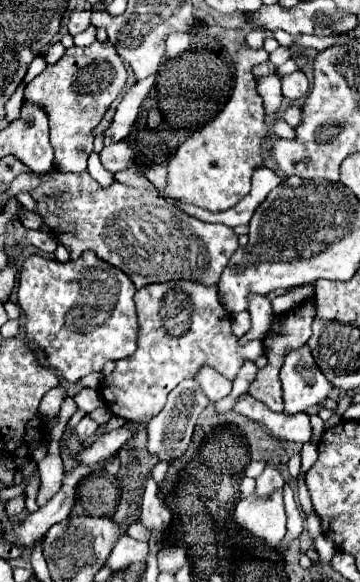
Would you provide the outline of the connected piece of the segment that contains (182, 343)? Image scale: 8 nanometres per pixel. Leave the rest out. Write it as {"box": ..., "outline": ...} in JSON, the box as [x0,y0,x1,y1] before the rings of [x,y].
{"box":[101,282,263,422],"outline":[[[165,282],[165,284],[149,284],[135,294],[135,306],[137,306],[137,320],[139,320],[139,332],[137,332],[137,350],[129,358],[117,360],[115,370],[103,378],[101,394],[109,406],[109,410],[115,416],[121,416],[125,420],[141,422],[141,418],[151,420],[159,414],[159,410],[165,406],[167,394],[185,378],[193,378],[201,366],[213,366],[219,374],[223,374],[227,380],[233,380],[239,372],[239,368],[245,362],[255,362],[263,354],[261,342],[249,342],[239,344],[239,340],[231,334],[231,316],[225,312],[223,304],[219,302],[217,286],[199,286],[197,282]]]}

